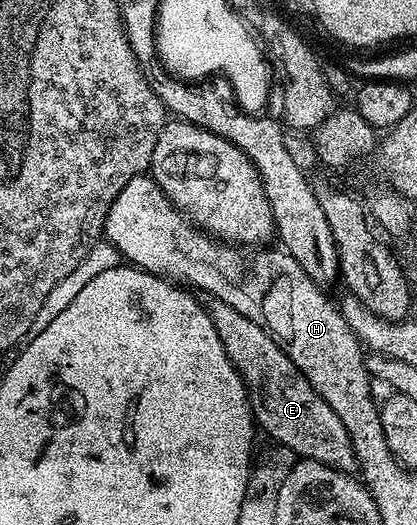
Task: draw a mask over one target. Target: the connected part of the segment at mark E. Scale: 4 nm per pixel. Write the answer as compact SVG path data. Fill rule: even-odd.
M210 297L205 306L216 327L216 335L220 335L220 343L224 343L228 359L246 385L257 428L261 432L263 429L274 440L271 442L283 449L291 449L295 458L324 463L333 469L353 470L356 462L352 439L344 423L340 423L340 415L316 395L312 383L308 383L292 359L280 351L272 335L268 335L266 329L256 327L252 319L244 319L240 311L232 311L232 307L220 299Z

